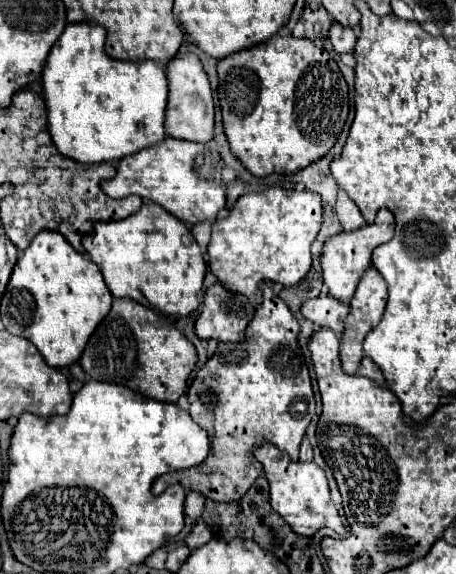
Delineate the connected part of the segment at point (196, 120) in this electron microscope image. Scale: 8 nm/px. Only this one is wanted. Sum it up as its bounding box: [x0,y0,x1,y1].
[165,52,213,144]

